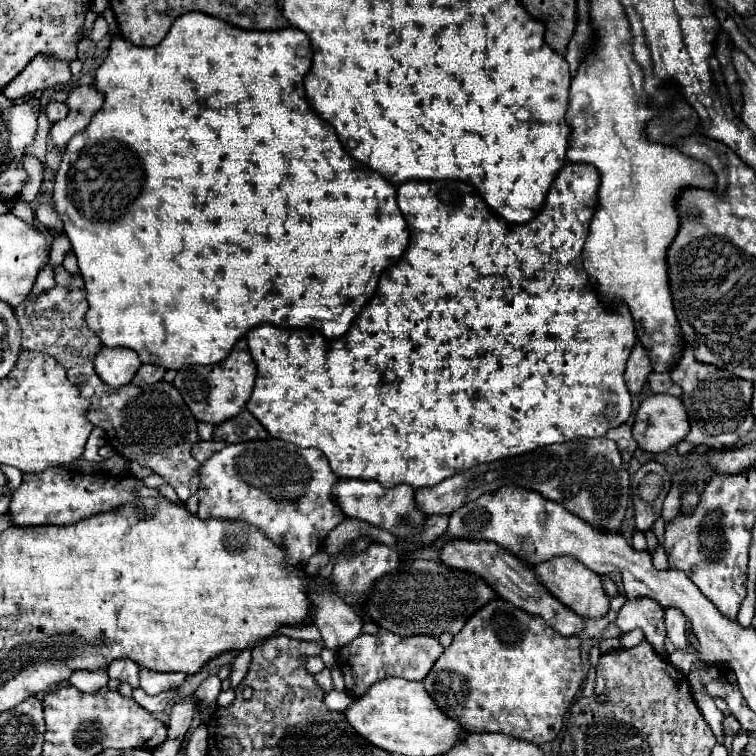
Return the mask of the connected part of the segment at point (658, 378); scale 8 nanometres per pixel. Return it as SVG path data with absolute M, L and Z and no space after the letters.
M652 372L648 376L648 384L652 388L652 392L656 394L672 394L672 396L682 396L682 388L678 384L672 382L670 374L658 374L658 372Z

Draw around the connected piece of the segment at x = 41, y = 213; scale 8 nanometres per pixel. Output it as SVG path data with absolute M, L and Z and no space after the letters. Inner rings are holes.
M40 204L36 208L36 218L40 224L44 224L46 228L54 228L54 230L62 230L62 220L56 212L56 208L52 204Z

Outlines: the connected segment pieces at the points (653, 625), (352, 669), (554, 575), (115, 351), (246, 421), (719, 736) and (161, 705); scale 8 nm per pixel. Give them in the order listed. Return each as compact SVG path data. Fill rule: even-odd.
M634 598L626 600L622 610L618 612L616 626L620 628L622 634L632 632L632 628L642 628L646 634L646 640L654 646L656 652L664 652L664 638L666 638L666 628L664 628L664 608L650 600L650 598Z
M379 630L374 636L372 634L360 634L348 646L350 646L350 658L348 657L347 662L350 663L350 666L342 666L342 672L346 668L346 672L344 672L346 692L352 698L364 696L372 684L376 684L378 680L390 678L390 676L400 676L406 680L422 682L428 676L428 672L432 670L434 662L444 652L442 644L434 636L402 638L402 636L392 636L392 632L386 632L386 630Z
M556 556L554 560L548 560L548 564L536 564L534 566L538 578L546 588L570 610L574 610L578 616L584 618L602 618L610 610L610 596L604 592L604 584L600 574L590 572L580 560L574 560L572 556Z
M102 348L94 360L94 368L98 376L112 388L120 388L130 384L138 368L142 366L136 352L130 348Z
M242 412L242 414L218 424L216 430L214 430L214 440L222 440L222 442L228 442L228 444L232 444L232 442L246 442L250 438L262 440L266 436L268 436L268 432L248 412Z
M694 662L694 668L690 672L690 686L692 686L692 692L694 692L694 698L696 698L696 704L700 706L700 712L704 716L704 720L708 722L708 726L712 728L716 740L720 744L724 744L724 728L722 728L722 720L724 720L724 714L716 708L714 700L708 696L708 692L704 690L702 682L700 682L700 668L706 666L704 662Z
M136 688L136 690L132 692L132 698L134 698L144 710L148 710L148 712L162 712L162 710L168 706L170 698L174 698L174 696L176 696L176 690L164 692L164 694L158 694L158 696L148 696L148 694L144 694L140 688Z

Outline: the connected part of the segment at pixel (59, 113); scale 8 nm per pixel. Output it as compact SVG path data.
M50 102L46 106L46 116L50 122L62 120L62 118L66 118L66 114L68 114L68 106L64 102Z

